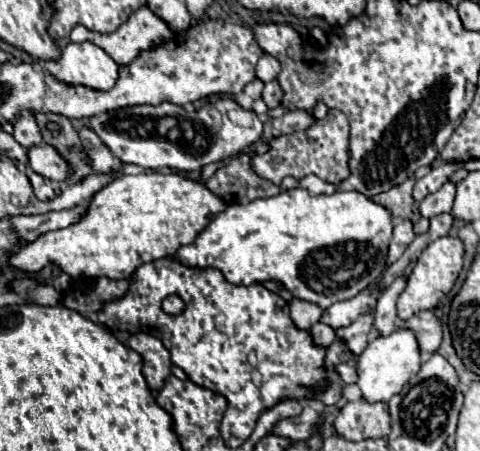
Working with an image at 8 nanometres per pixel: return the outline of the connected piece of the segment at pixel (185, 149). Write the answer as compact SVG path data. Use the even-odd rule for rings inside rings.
M162 102L158 106L132 106L132 108L120 108L112 112L102 112L98 116L92 116L88 120L88 126L98 134L98 138L110 148L110 152L120 158L124 164L136 164L144 170L160 170L160 168L170 168L170 170L180 170L180 172L194 172L200 170L202 166L210 162L220 162L224 158L236 156L242 150L246 150L250 144L254 144L260 134L262 134L262 122L258 116L254 116L254 126L252 128L240 128L230 122L224 122L220 128L220 134L214 130L214 120L208 112L208 108L200 108L196 112L188 112L176 104Z

